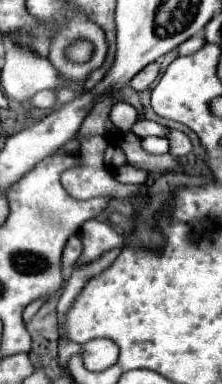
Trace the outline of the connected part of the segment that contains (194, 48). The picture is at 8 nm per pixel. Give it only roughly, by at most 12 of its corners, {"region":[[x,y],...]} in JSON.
{"region":[[202,34],[192,36],[178,46],[180,56],[198,52],[206,40]]}

